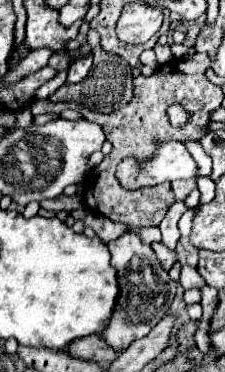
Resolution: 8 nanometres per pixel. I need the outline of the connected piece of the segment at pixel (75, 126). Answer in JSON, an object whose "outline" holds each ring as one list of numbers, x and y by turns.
{"outline":[[56,119,56,121,48,121,46,125,32,125,30,127,30,133,38,133,42,137,54,137,62,143,62,149,60,149,60,159,62,159,62,167,56,175,54,181,50,181,50,185,44,187,44,197,58,197,68,185,74,185,74,183,82,183,86,171,88,171,88,157,94,153,94,151,100,151,102,149,102,143,104,143,104,131,100,125,92,123,92,121,66,121,66,119]]}

